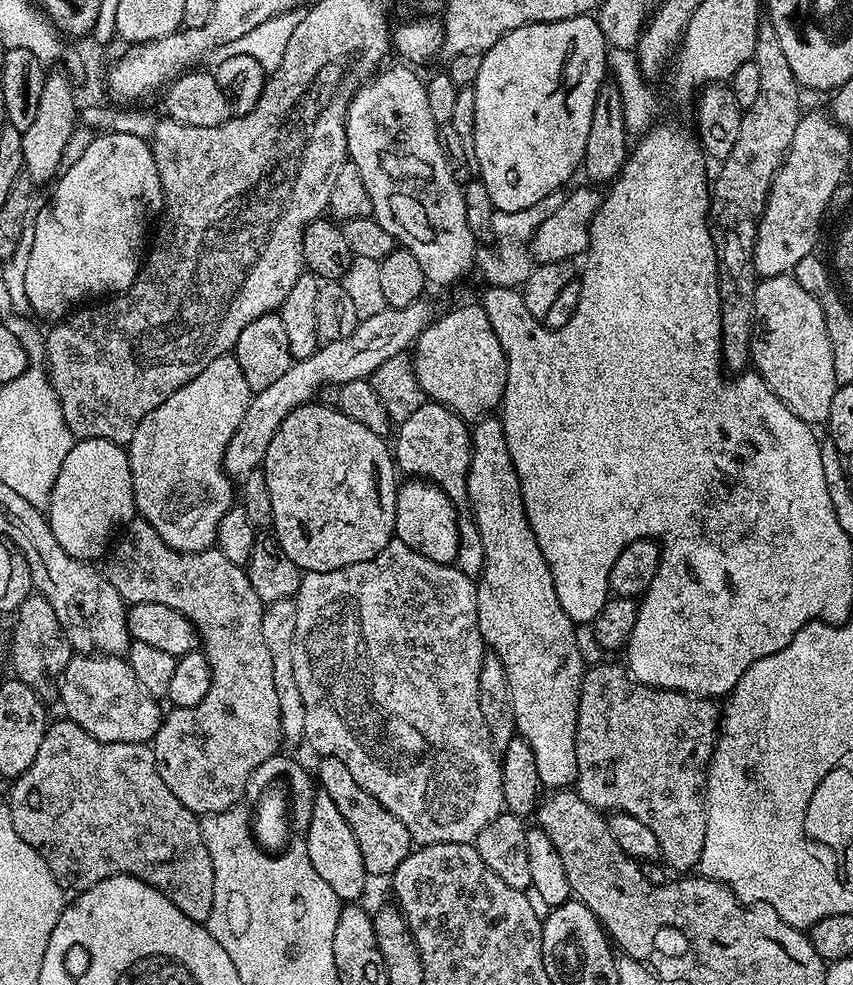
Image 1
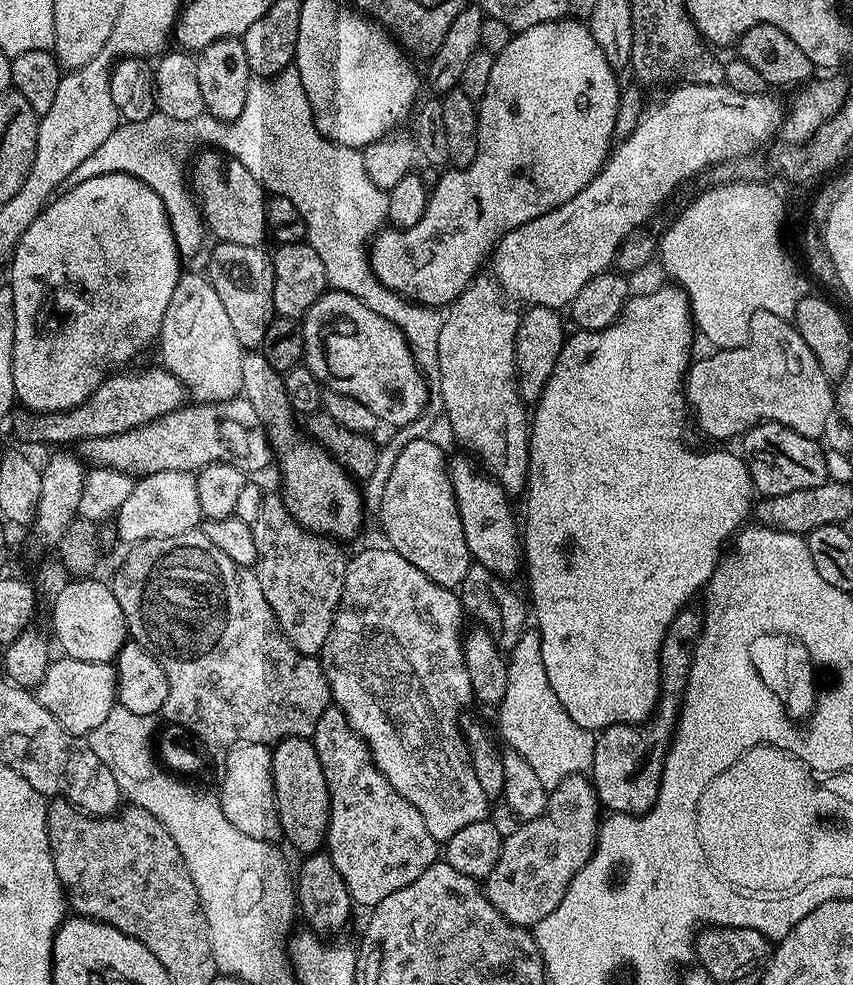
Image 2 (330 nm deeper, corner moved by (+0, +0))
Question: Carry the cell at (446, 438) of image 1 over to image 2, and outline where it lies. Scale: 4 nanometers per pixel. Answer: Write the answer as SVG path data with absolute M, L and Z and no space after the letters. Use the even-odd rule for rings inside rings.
M408 440L391 461L390 478L386 478L378 513L387 547L402 554L410 566L418 566L426 578L444 588L459 589L470 557L452 489L454 476L451 471L448 473L443 450L432 440Z

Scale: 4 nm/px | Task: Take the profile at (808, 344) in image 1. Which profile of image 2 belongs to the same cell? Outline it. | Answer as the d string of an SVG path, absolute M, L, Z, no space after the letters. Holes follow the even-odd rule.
M758 310L750 319L748 343L740 348L713 351L705 360L697 359L689 367L686 377L686 400L696 411L696 420L708 436L716 440L728 440L731 436L743 437L749 428L765 422L781 424L806 438L819 441L828 428L828 419L834 416L834 384L818 364L818 358L796 329L795 323Z

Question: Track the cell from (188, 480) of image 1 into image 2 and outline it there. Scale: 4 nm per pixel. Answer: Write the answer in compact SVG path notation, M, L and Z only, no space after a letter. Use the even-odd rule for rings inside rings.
M188 271L181 275L178 286L174 286L174 298L170 298L170 306L162 318L159 344L164 371L180 380L193 401L218 404L241 395L245 349L240 347L226 309L207 275Z

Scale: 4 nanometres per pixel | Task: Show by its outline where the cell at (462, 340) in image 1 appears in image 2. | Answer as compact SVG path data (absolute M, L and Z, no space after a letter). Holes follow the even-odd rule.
M328 290L303 317L302 327L303 363L325 389L358 398L383 423L412 424L423 414L428 404L425 373L398 326L374 314L358 298Z

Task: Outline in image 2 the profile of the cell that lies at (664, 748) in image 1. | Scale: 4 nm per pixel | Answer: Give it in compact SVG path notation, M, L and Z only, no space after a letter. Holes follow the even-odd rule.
M587 775L568 776L557 788L551 789L548 807L534 820L525 820L512 833L503 837L500 846L500 857L494 870L486 878L488 900L495 908L515 924L534 926L562 902L574 874L586 866L592 853L597 849L597 837L602 823L602 805L597 799L596 790Z

